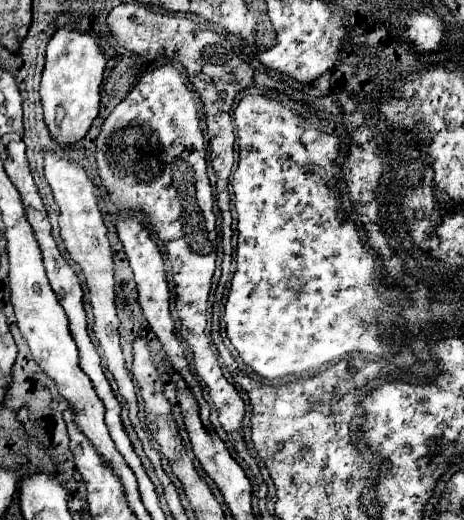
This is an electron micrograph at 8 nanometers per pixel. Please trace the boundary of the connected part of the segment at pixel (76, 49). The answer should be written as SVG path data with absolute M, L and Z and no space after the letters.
M58 28L46 48L46 64L42 72L42 106L44 122L60 146L78 142L98 116L100 82L106 66L106 56L98 40L78 28Z

